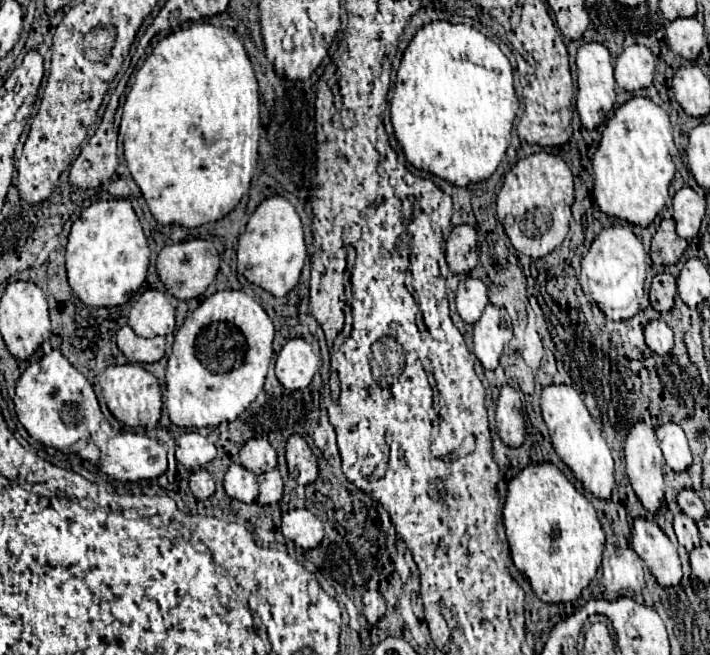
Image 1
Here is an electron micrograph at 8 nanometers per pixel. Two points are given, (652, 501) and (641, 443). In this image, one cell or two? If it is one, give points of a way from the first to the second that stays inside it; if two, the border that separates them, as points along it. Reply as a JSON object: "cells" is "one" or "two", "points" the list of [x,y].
{"cells":"one","points":[[649,472]]}

